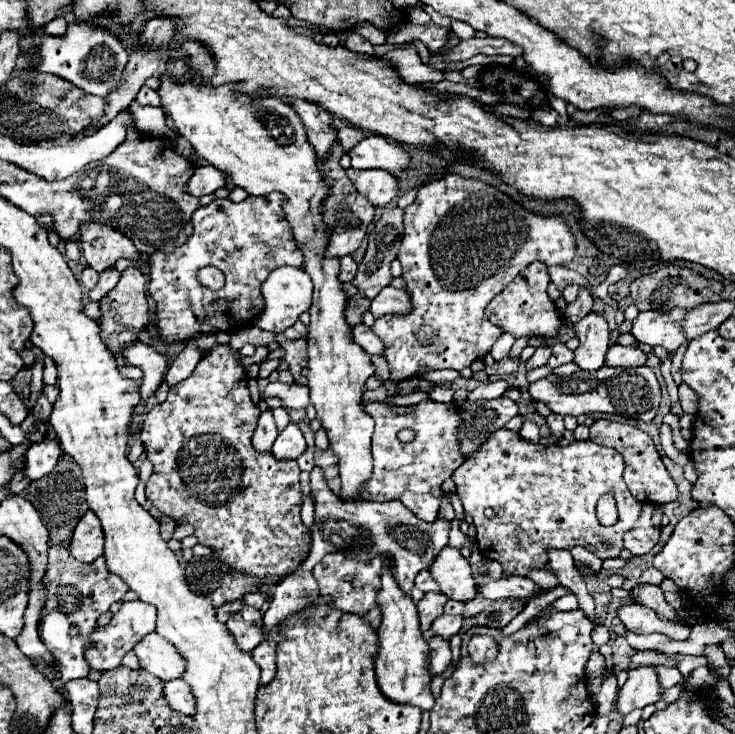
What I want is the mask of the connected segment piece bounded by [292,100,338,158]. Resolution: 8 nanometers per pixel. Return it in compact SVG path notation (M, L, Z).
M294 100L292 108L302 118L304 126L308 128L308 140L316 148L320 158L328 158L328 150L332 142L338 140L338 128L334 128L334 116L328 114L318 104L310 104L306 100Z

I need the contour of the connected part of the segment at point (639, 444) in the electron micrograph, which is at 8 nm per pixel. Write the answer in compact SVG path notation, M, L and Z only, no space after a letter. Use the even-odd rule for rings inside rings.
M596 420L590 426L590 440L600 444L600 446L610 446L616 448L622 456L624 456L625 468L623 479L628 486L628 490L632 492L634 498L638 498L638 502L652 502L652 504L668 504L672 500L676 500L678 492L676 492L676 484L672 480L672 476L668 474L666 466L662 464L662 458L652 442L652 438L628 424L620 424L620 422L612 422L612 420Z

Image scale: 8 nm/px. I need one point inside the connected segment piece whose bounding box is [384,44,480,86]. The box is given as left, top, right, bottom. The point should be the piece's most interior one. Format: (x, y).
(406, 58)

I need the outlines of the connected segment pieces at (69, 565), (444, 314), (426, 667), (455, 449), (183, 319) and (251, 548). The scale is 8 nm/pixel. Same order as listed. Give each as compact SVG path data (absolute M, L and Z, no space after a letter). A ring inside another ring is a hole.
M52 546L48 552L48 570L44 584L48 588L48 602L42 610L42 620L38 626L40 638L58 660L64 682L72 678L86 678L90 668L84 660L84 644L96 628L100 614L108 612L114 602L120 602L128 592L128 586L120 576L112 574L106 568L104 556L94 560L92 564L82 564L62 546Z
M446 174L440 180L422 184L416 200L404 212L406 230L398 260L404 270L406 290L412 298L412 312L406 316L382 316L372 326L372 332L386 346L384 358L388 360L392 382L442 368L462 370L476 358L484 358L502 334L484 314L488 302L534 260L546 266L566 266L576 254L576 242L560 216L532 214L494 186L480 180L462 180L458 174Z
M386 564L386 568L384 568L384 576L382 576L382 588L380 588L380 592L378 592L378 602L380 602L380 610L382 610L382 624L380 624L380 628L378 628L378 638L380 638L380 648L378 648L378 654L376 654L376 678L378 678L378 688L380 688L380 692L388 698L388 700L392 700L392 702L398 702L398 704L412 704L412 706L418 706L418 708L422 708L422 710L430 710L432 706L434 706L434 696L432 696L432 690L430 690L430 684L432 684L432 674L430 674L430 658L428 658L428 642L422 638L422 630L420 630L420 624L418 624L418 612L416 612L416 606L414 606L414 602L398 588L398 584L396 584L396 580L394 580L394 576L392 576L392 570L388 568L388 564Z
M422 400L412 408L412 414L396 414L388 404L382 402L370 402L364 410L368 410L368 414L374 418L376 430L372 436L374 470L370 480L364 484L360 498L376 502L398 499L408 510L420 514L422 520L434 522L438 518L442 500L440 486L454 474L460 462L464 462L458 440L458 426L462 422L460 408L454 404ZM402 428L416 430L416 440L410 444L402 444L396 436Z
M284 194L248 196L242 202L232 202L230 198L216 198L210 206L200 206L192 214L194 234L190 240L176 248L174 252L156 252L150 256L150 284L148 292L156 300L156 328L164 344L186 342L200 334L232 334L256 320L256 314L264 310L264 298L260 296L260 286L268 274L280 266L302 266L302 252L298 250L290 224L284 218ZM204 266L214 266L226 274L226 286L220 290L210 290L200 284L196 272Z
M214 344L212 350L198 362L196 370L182 382L174 384L168 392L166 402L156 404L150 408L150 412L144 418L142 430L140 430L140 438L144 444L144 452L148 456L148 460L154 466L154 474L150 476L148 484L146 484L146 498L166 516L170 516L172 520L176 520L180 526L182 524L192 524L196 528L196 538L200 544L214 548L214 556L220 558L222 562L226 562L228 566L232 566L234 570L242 572L242 574L252 574L252 576L288 576L290 572L294 572L304 558L308 556L310 550L310 532L308 528L302 524L300 520L300 506L302 506L302 494L300 494L300 468L296 464L296 460L276 460L270 452L268 454L260 454L252 448L252 434L256 430L256 422L258 422L260 410L252 404L250 400L250 392L248 392L248 374L244 370L244 366L240 364L240 352L232 350L228 344Z

